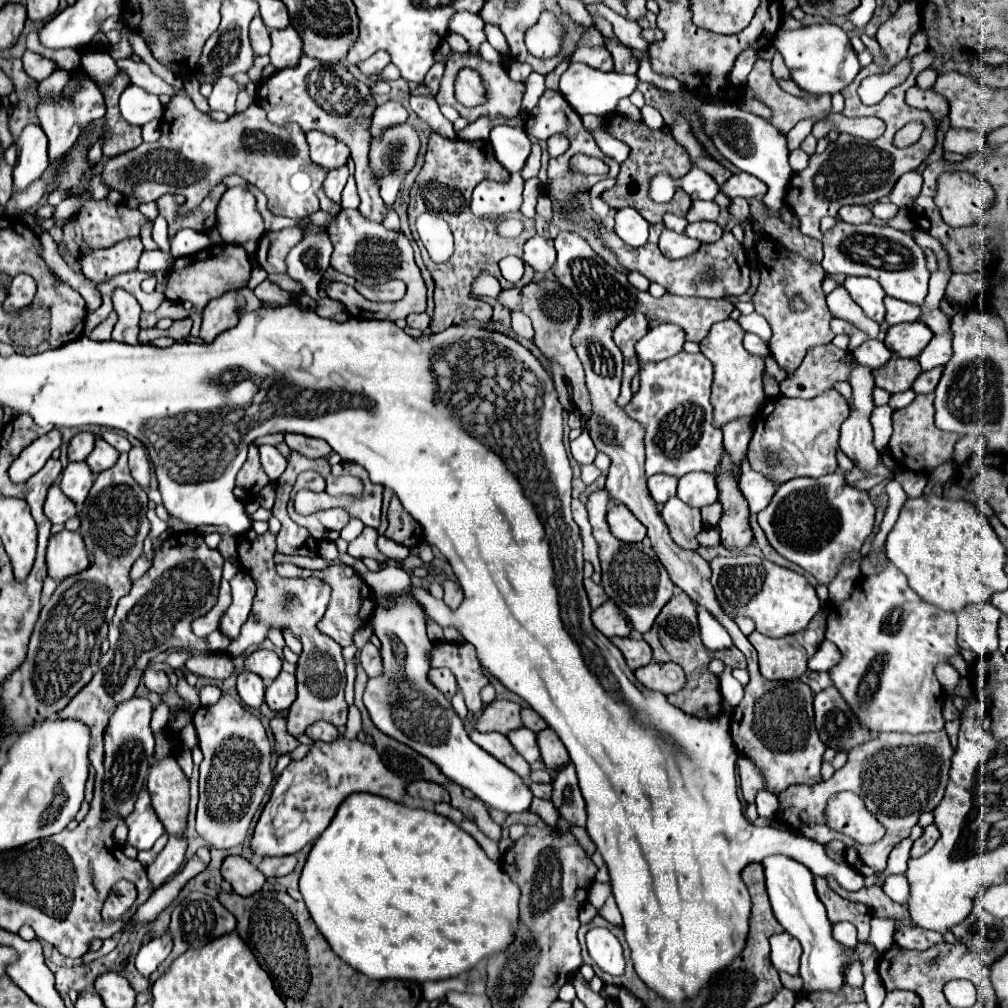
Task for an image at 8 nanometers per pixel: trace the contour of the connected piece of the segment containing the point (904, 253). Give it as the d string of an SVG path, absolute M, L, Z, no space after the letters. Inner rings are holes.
M838 220L838 224L822 234L824 260L822 268L830 274L846 274L846 276L872 276L880 282L884 292L892 298L912 302L916 306L924 304L928 294L928 278L930 272L926 268L926 258L922 248L914 242L908 232L900 232L894 228L882 228L872 222L868 224L848 224Z

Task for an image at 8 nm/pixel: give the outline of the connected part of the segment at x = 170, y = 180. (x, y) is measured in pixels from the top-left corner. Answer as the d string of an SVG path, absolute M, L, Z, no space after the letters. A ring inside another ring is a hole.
M176 94L166 106L158 142L140 144L126 154L110 158L102 166L100 178L112 190L120 190L126 198L136 196L142 202L158 200L164 194L182 194L190 210L230 174L238 174L262 190L272 214L300 220L318 212L316 192L322 188L328 170L310 160L308 142L300 126L296 130L272 126L258 104L250 104L226 122L216 122L200 112L188 94Z

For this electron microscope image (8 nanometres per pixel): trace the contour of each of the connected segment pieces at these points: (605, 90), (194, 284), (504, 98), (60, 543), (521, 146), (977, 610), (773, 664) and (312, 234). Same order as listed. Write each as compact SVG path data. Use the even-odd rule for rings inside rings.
M570 62L568 70L560 76L560 92L570 102L570 106L580 114L596 114L604 116L606 112L614 110L620 98L630 96L636 90L638 78L628 74L616 74L616 72L600 72L596 68L590 68L584 62Z
M210 246L198 254L186 256L186 258L176 258L172 264L172 270L168 272L168 282L166 282L166 298L174 302L192 302L198 312L204 310L208 300L220 298L222 294L230 290L240 290L248 284L250 280L250 266L248 266L248 254L242 246Z
M452 54L448 64L446 64L446 72L442 76L442 84L440 84L440 92L436 96L438 104L450 104L452 108L458 110L458 114L462 118L466 118L468 122L474 122L482 116L486 118L496 118L496 116L502 116L502 118L514 118L520 114L520 104L522 104L522 96L524 96L524 84L522 82L514 82L508 78L508 72L504 70L504 66L498 66L498 64L488 64L486 60L482 60L482 56L466 56L466 54ZM462 68L472 68L480 74L480 78L492 78L492 80L484 80L484 90L486 90L486 102L482 106L476 106L476 108L466 108L466 106L460 106L460 102L456 100L456 94L454 94L454 82L456 82L456 74L458 70Z
M62 530L54 534L48 544L46 564L48 564L48 576L54 578L56 582L86 570L90 560L80 532Z
M494 126L490 132L490 144L494 148L496 160L512 174L520 172L530 156L532 142L524 128L516 126Z
M990 602L972 604L958 614L958 634L980 656L998 650L998 620L1002 612Z
M824 604L822 610L816 614L816 618L810 622L810 626L806 630L800 630L800 632L784 636L784 638L770 638L770 636L764 636L760 632L752 632L748 638L758 652L758 662L760 662L762 676L768 678L768 680L796 680L796 678L800 678L806 672L808 660L814 656L814 652L818 650L818 646L824 640L826 616L828 616L828 606Z
M306 226L302 230L304 240L296 244L286 258L288 276L300 282L308 296L316 298L322 274L330 266L332 242L326 232L320 232L320 226Z

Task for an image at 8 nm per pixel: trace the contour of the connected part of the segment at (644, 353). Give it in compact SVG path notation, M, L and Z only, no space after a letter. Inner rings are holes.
M664 322L650 328L648 334L638 340L636 352L640 362L648 360L658 362L682 352L682 344L684 344L684 330L676 324Z

